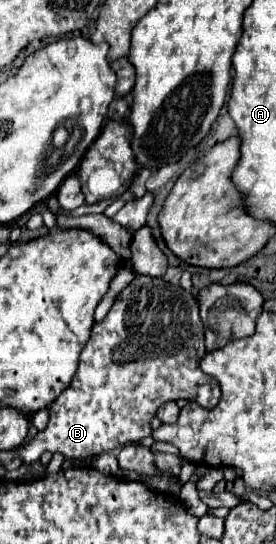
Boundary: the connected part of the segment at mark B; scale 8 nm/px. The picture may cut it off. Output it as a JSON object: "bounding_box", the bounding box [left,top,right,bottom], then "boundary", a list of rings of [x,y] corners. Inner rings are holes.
{"bounding_box":[16,276,220,462],"boundary":[[[136,276],[134,282],[116,298],[104,320],[92,326],[92,336],[82,348],[76,376],[56,398],[56,402],[50,404],[50,420],[46,430],[38,432],[16,452],[24,458],[24,462],[36,462],[42,452],[60,452],[64,458],[98,456],[150,436],[150,420],[168,400],[188,398],[198,400],[198,404],[204,408],[216,406],[220,400],[220,384],[216,378],[200,370],[204,354],[204,324],[198,314],[196,298],[184,288],[166,282],[164,278]]]}

